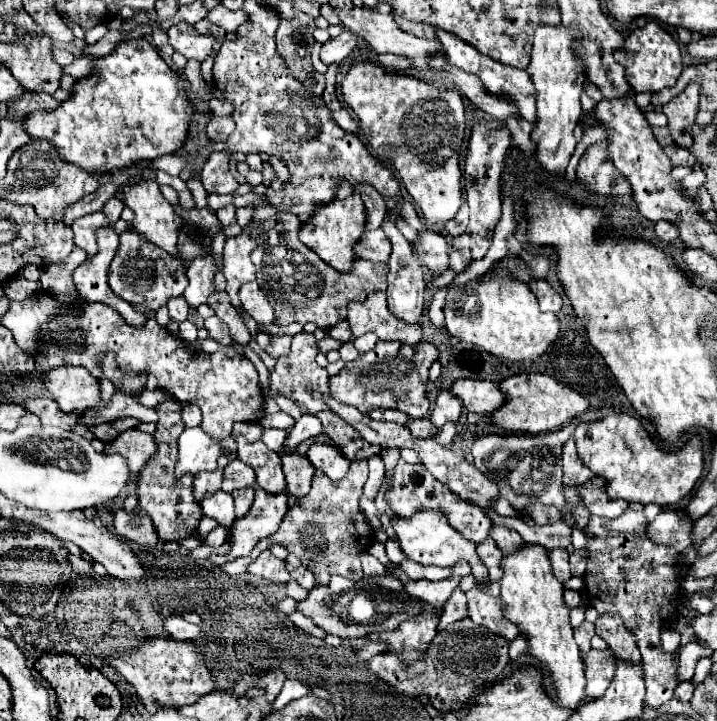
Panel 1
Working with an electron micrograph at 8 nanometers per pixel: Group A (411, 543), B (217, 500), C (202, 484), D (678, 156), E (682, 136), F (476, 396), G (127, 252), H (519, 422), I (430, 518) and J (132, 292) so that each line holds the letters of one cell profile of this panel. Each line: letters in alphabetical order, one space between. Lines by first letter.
A I
B
C
D
E
F
G J
H

